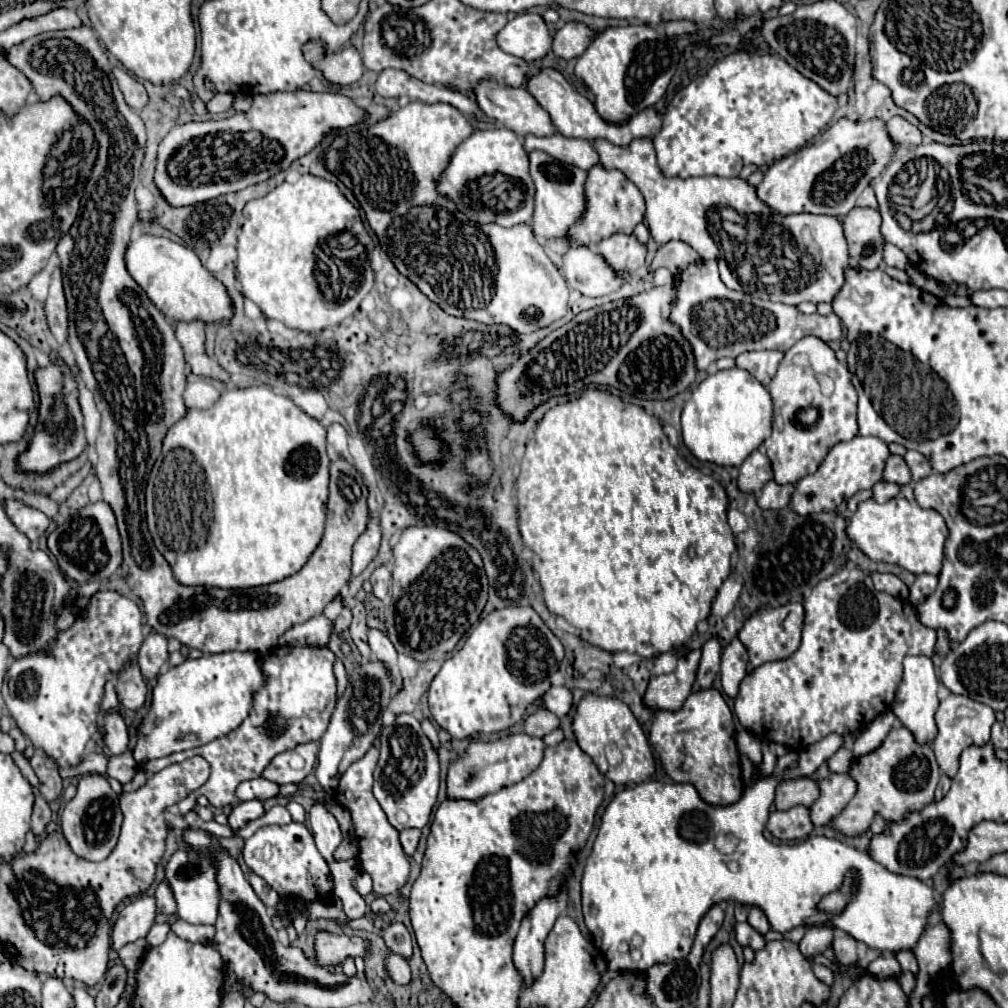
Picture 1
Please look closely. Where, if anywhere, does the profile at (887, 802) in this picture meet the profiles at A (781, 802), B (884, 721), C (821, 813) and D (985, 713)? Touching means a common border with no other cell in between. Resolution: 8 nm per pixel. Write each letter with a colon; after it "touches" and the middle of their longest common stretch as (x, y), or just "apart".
A: apart
B: touches (878, 745)
C: touches (850, 799)
D: touches (935, 757)

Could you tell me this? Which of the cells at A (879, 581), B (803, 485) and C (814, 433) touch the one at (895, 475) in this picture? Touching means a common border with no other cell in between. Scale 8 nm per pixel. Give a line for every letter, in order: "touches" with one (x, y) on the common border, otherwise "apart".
A: apart
B: touches (884, 466)
C: apart

